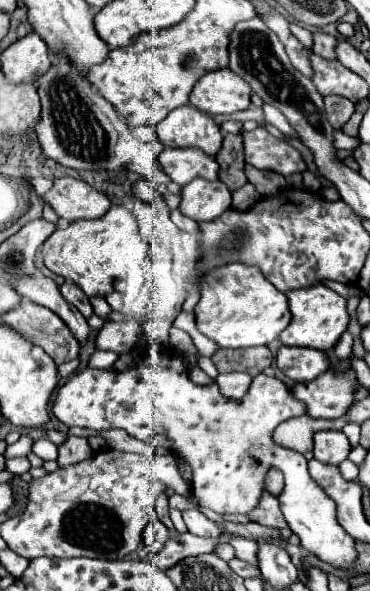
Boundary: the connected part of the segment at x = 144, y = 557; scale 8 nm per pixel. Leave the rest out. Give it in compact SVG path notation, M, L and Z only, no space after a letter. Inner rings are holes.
M144 530L142 548L139 547L133 553L127 555L124 558L124 560L125 560L125 562L153 562L153 564L155 564L155 556L157 556L157 554L159 554L159 552L161 552L161 550L163 550L163 546L161 546L161 548L159 548L159 550L157 550L157 552L153 552L153 550L151 550L151 548L149 548L149 546L147 546L147 544L145 544L145 530ZM149 554L154 554L154 561L151 561L148 558Z

